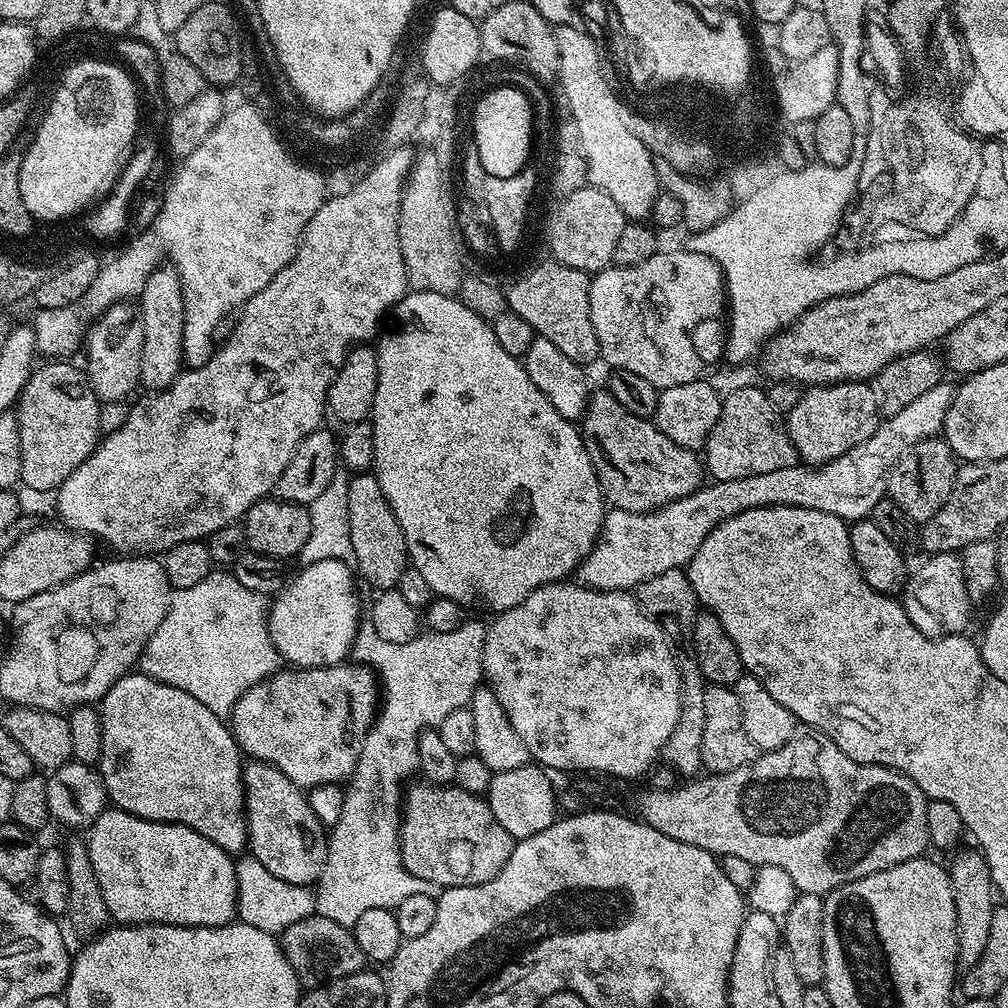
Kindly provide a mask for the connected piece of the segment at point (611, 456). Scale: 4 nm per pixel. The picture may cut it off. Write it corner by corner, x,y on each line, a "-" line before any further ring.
593,391
589,395
588,409
582,417
584,445
604,499
612,508
627,512
653,512
678,498
686,498
701,487
701,457
652,423
651,419
630,414
630,410
626,410
612,392

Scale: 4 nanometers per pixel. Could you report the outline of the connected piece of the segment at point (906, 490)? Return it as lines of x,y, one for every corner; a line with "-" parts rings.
931,436
910,446
910,450
906,450
900,461
888,471
887,495
898,502
898,506
902,506
903,512
910,519
917,522
929,520
934,518
934,514
938,514
938,510
942,510
942,506
950,498
957,467
957,457
953,456
947,440

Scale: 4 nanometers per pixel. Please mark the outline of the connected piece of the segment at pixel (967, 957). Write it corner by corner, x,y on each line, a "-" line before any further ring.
959,852
955,853
957,856
953,858
952,864
947,865
947,869
956,911
956,963
961,969
967,970
972,968
974,962
978,962
978,958
982,958
986,951
990,922
994,919
994,910
998,906
998,893
983,852

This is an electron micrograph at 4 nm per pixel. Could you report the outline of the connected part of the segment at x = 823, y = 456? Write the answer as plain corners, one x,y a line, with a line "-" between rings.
841,382
839,384
821,384
812,386
801,395
798,406
786,413
788,437
796,447
797,457
809,466
819,466
846,454
856,444
866,442
870,434
880,425
882,415
877,408
877,393
868,382

